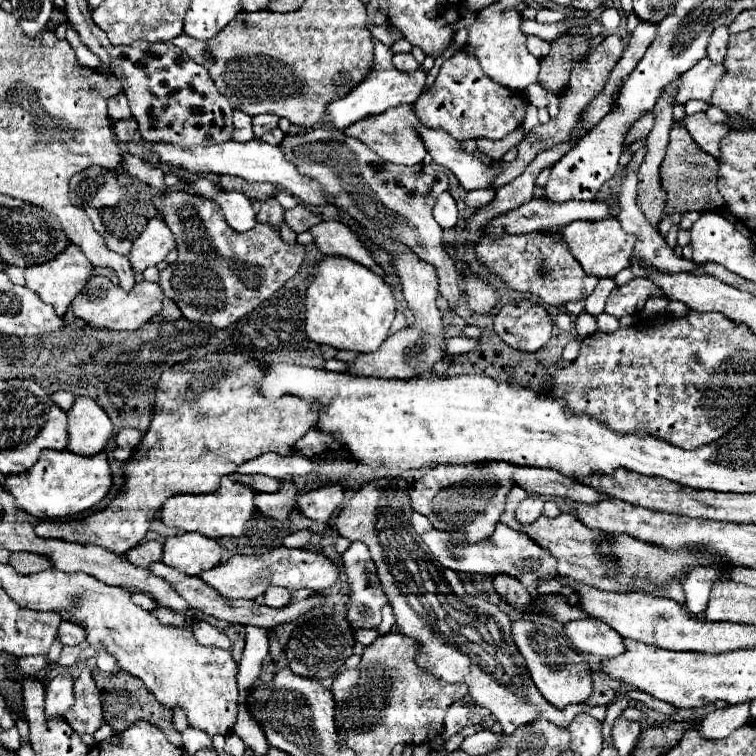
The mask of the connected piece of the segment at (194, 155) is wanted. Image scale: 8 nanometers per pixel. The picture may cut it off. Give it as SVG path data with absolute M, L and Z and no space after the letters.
M142 139L144 147L152 153L158 155L160 163L170 165L174 169L184 169L192 175L208 175L208 173L216 173L216 175L234 175L246 181L268 181L272 185L284 187L288 189L288 193L292 193L294 197L298 197L304 203L310 205L326 205L326 199L322 199L322 187L318 187L318 183L298 175L298 169L284 159L282 151L274 145L268 143L260 143L260 139L248 141L248 143L238 143L238 141L230 141L230 143L218 143L218 145L210 145L210 147L192 147L192 149L182 149L178 145L170 145L170 143L152 143Z

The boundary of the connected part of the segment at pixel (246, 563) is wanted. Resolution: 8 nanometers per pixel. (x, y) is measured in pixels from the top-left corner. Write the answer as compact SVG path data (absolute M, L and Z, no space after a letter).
M276 547L264 555L234 555L226 563L220 563L218 567L198 573L198 577L226 599L256 599L270 585L280 585L286 589L312 589L312 591L328 589L338 583L340 567L336 567L322 553Z

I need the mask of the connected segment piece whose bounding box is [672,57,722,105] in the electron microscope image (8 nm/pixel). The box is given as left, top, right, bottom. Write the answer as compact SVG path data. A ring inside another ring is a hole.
M702 59L702 63L696 63L686 75L682 75L680 85L676 87L674 103L684 105L690 99L702 99L710 101L710 91L714 89L714 83L722 77L722 65L712 65L710 59Z

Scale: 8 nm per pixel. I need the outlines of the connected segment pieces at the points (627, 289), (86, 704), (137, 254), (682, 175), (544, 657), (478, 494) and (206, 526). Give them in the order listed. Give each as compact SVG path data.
M638 277L630 281L628 285L616 287L606 301L604 313L614 315L614 317L624 317L624 315L636 315L642 311L646 299L650 295L662 295L662 291L646 277Z
M80 671L74 683L74 705L70 711L66 711L64 719L80 735L92 735L106 723L100 705L100 693L92 679L92 671Z
M152 217L140 237L134 241L132 251L128 255L132 269L142 273L146 267L158 265L166 259L170 249L174 249L174 235L168 231L166 223L158 217Z
M672 125L670 143L666 149L666 157L660 165L660 183L666 191L666 207L662 219L672 213L688 213L688 211L718 211L724 207L724 199L718 193L718 161L712 155L706 155L692 139L690 133L682 125Z
M526 619L514 621L514 641L516 641L520 653L526 659L526 665L530 669L530 675L532 675L538 691L542 693L542 697L548 703L552 703L558 709L564 709L570 703L588 703L588 699L590 699L590 695L594 691L592 689L592 671L590 671L590 665L580 657L578 651L574 651L574 649L570 651L568 643L566 643L568 639L564 637L562 627L560 627L560 637L558 637L556 629L550 623L546 623L546 621L526 621Z
M476 463L476 465L436 465L424 475L420 481L416 481L410 487L410 505L414 511L428 517L428 521L434 525L434 529L442 531L462 531L466 535L466 543L478 543L486 537L490 537L490 531L494 531L496 523L500 521L500 515L504 513L506 495L512 489L510 483L510 471L514 471L514 465L508 463Z
M224 477L218 491L210 495L174 495L170 497L162 509L160 519L168 527L176 527L180 531L196 531L210 539L220 539L224 535L238 537L244 533L246 521L254 513L254 491L250 487L242 487L242 483L234 483L232 479Z

